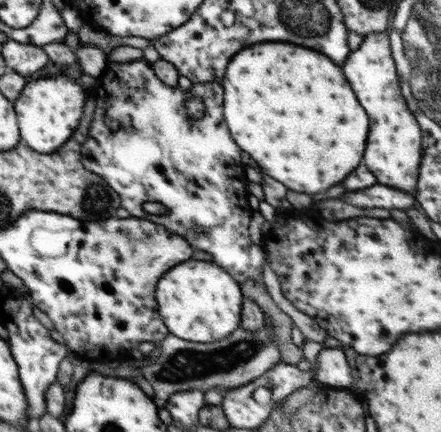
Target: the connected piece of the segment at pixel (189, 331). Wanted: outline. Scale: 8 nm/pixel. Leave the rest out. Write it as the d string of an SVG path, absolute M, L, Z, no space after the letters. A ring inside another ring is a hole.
M185 261L169 269L157 281L157 312L167 326L168 334L195 343L214 343L234 333L241 325L244 296L231 274L209 261Z

